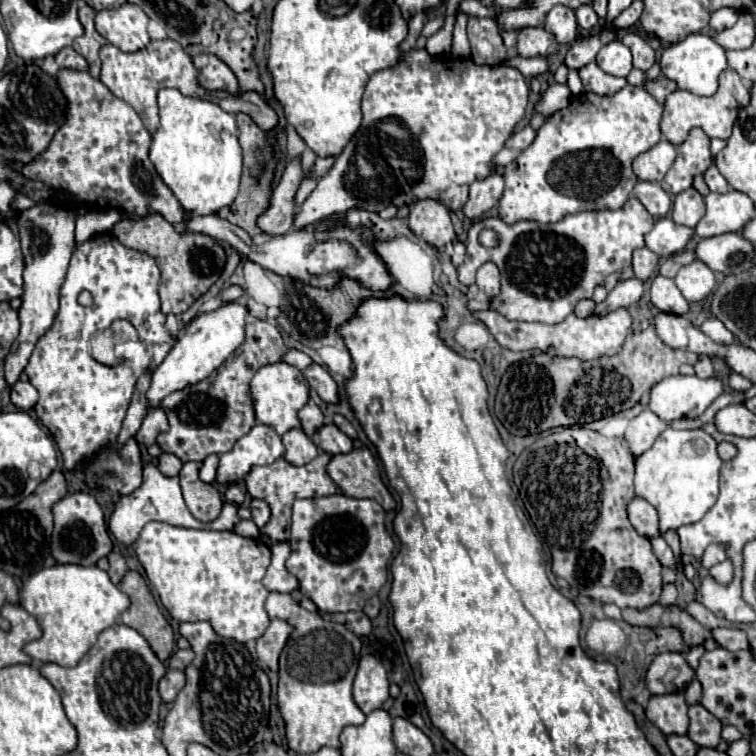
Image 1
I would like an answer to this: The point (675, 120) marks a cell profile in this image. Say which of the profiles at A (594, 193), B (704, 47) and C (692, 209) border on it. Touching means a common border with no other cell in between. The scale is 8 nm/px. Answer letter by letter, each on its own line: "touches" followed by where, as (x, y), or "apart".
A: touches (659, 122)
B: touches (704, 95)
C: apart

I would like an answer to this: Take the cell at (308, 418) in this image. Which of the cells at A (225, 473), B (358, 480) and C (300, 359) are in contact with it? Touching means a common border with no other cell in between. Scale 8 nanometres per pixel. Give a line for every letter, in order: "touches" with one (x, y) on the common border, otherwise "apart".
A: apart
B: apart
C: apart

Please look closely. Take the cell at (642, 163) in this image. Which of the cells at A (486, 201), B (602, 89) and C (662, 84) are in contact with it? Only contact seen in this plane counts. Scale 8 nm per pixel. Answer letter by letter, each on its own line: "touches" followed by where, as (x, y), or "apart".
A: apart
B: apart
C: apart

